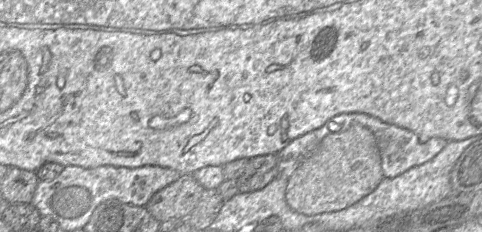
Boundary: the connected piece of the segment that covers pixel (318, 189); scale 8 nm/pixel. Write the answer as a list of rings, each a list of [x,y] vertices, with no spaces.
[[[360,124],[328,134],[315,151],[288,178],[287,204],[306,215],[336,211],[370,194],[384,178],[381,156],[373,133]]]

